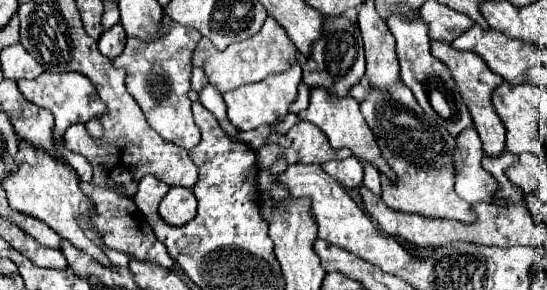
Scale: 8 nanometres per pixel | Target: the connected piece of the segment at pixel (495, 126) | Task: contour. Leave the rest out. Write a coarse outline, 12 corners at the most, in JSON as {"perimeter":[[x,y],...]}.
{"perimeter":[[431,41],[431,53],[457,81],[487,157],[505,151],[493,109],[503,83],[475,53]]}

